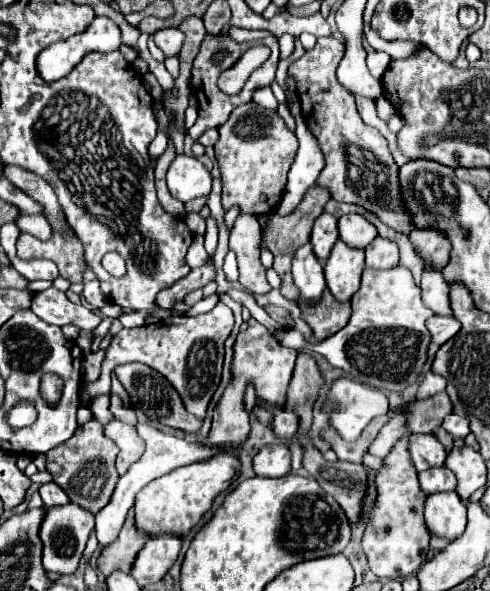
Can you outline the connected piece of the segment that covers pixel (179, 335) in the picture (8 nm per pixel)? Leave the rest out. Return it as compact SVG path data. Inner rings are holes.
M220 301L212 311L204 315L196 317L178 315L152 325L142 325L138 329L122 329L112 337L112 343L106 351L106 359L102 363L100 377L92 383L86 383L84 391L90 397L96 397L96 389L98 393L110 393L110 373L122 363L138 361L164 375L172 383L172 387L180 393L186 409L198 419L204 419L208 403L220 383L224 341L232 333L232 327L234 327L232 309Z

